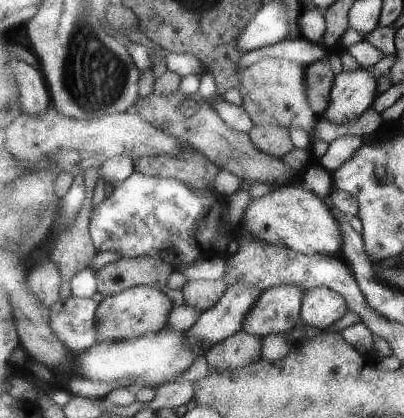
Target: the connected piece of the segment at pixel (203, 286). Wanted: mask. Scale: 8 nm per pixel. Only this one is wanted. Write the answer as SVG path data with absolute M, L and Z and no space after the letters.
M189 280L183 286L185 303L196 307L201 312L214 306L227 291L228 285L220 280Z

